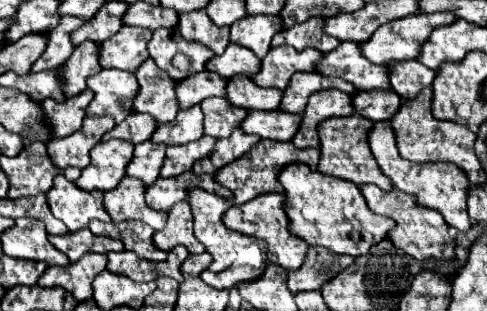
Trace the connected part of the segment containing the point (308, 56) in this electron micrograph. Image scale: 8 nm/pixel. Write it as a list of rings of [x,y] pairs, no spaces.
[[[288,46],[270,48],[266,58],[262,60],[262,70],[256,76],[252,76],[252,80],[262,88],[276,86],[284,90],[294,72],[314,71],[322,55],[320,51],[310,47],[301,52]]]

